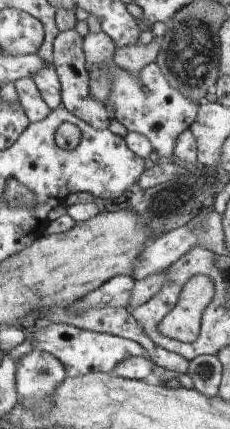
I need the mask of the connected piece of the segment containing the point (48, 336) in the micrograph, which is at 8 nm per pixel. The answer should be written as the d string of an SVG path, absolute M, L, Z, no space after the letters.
M37 321L25 329L30 335L35 349L51 353L64 367L67 377L76 378L90 372L112 373L116 366L130 357L149 358L148 352L138 342L112 336L107 333L96 333L66 323L49 323Z

